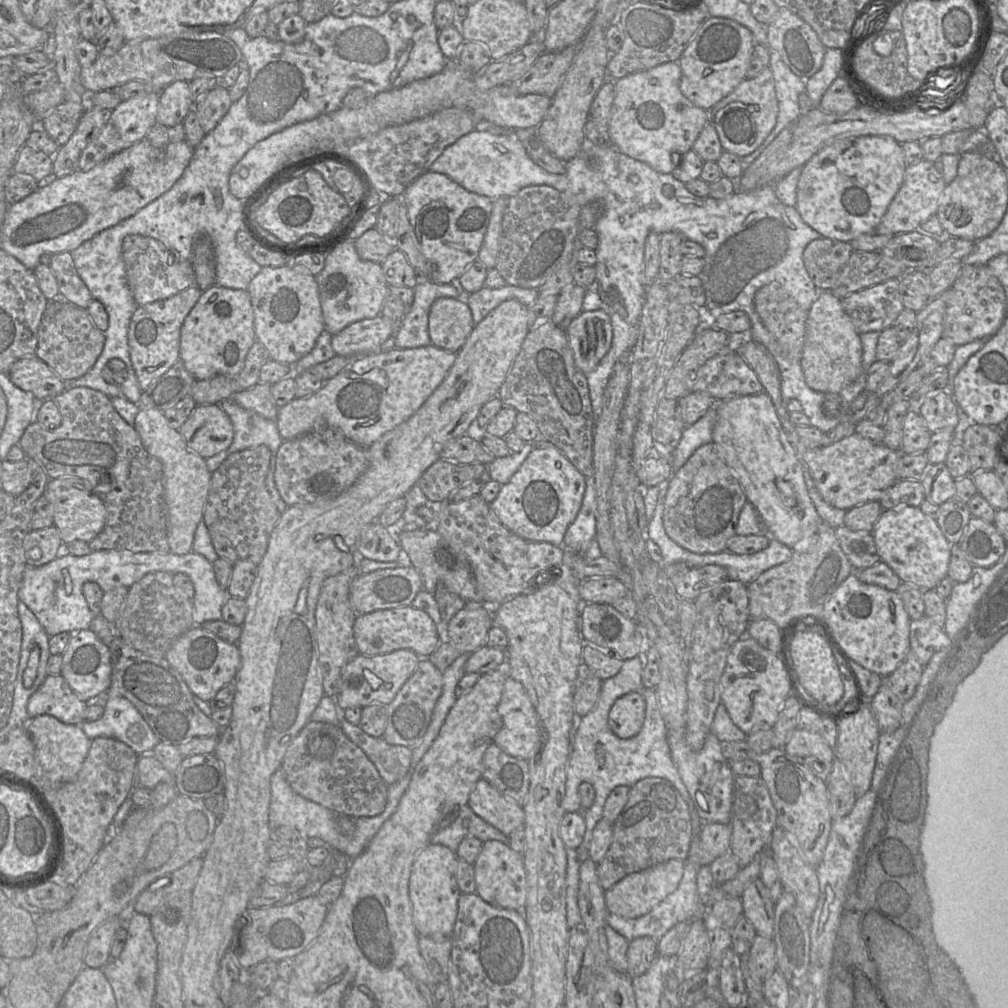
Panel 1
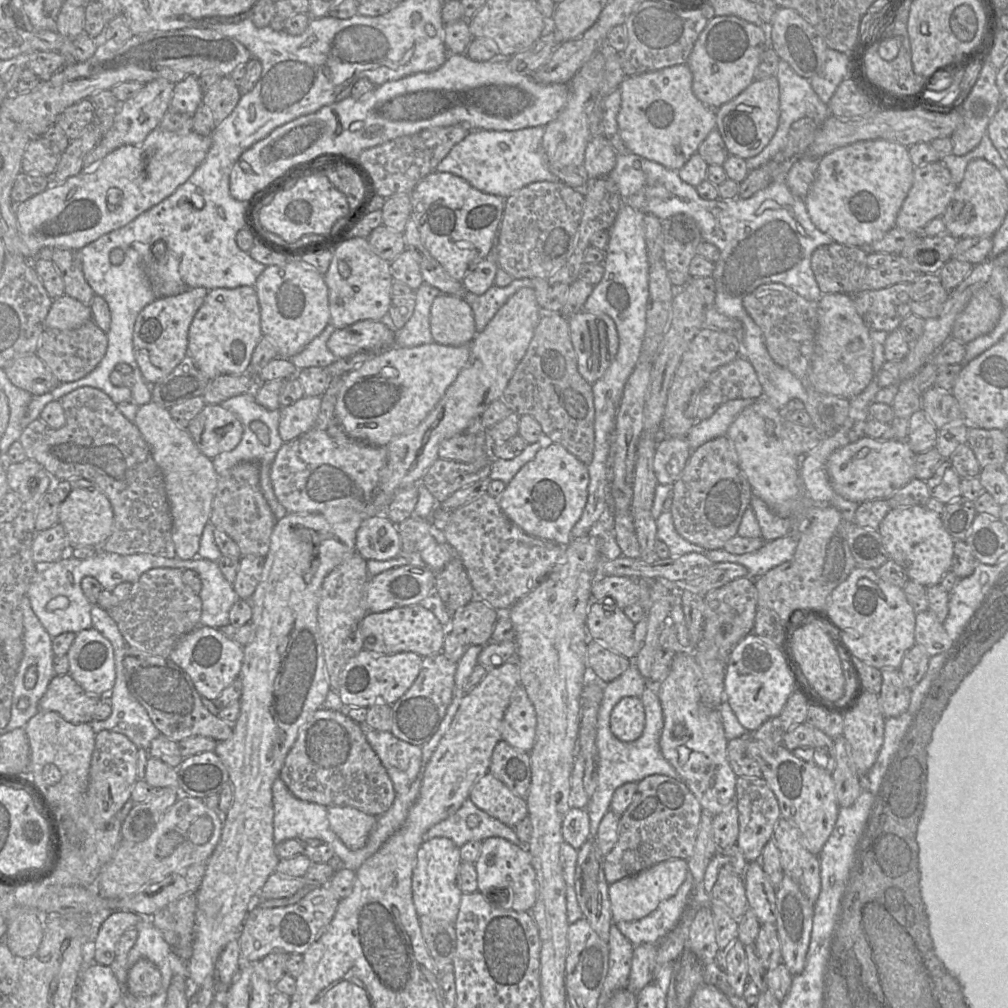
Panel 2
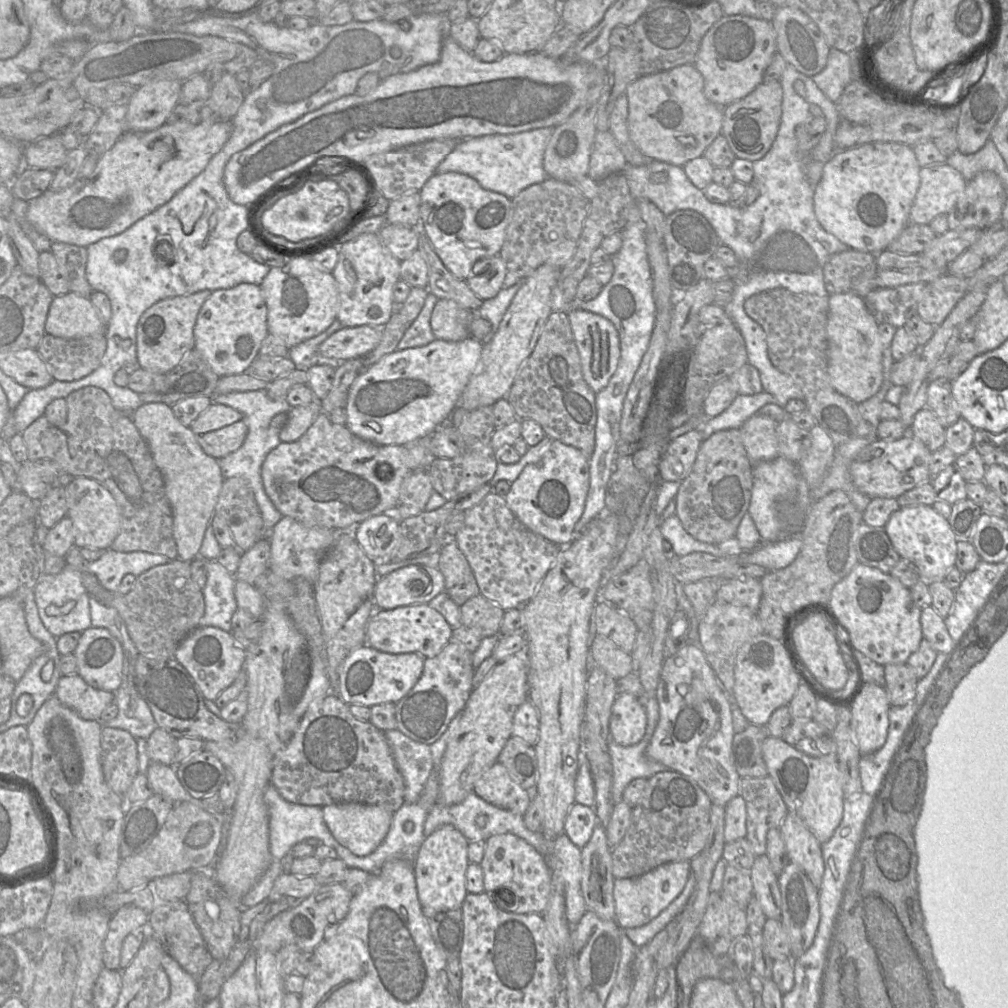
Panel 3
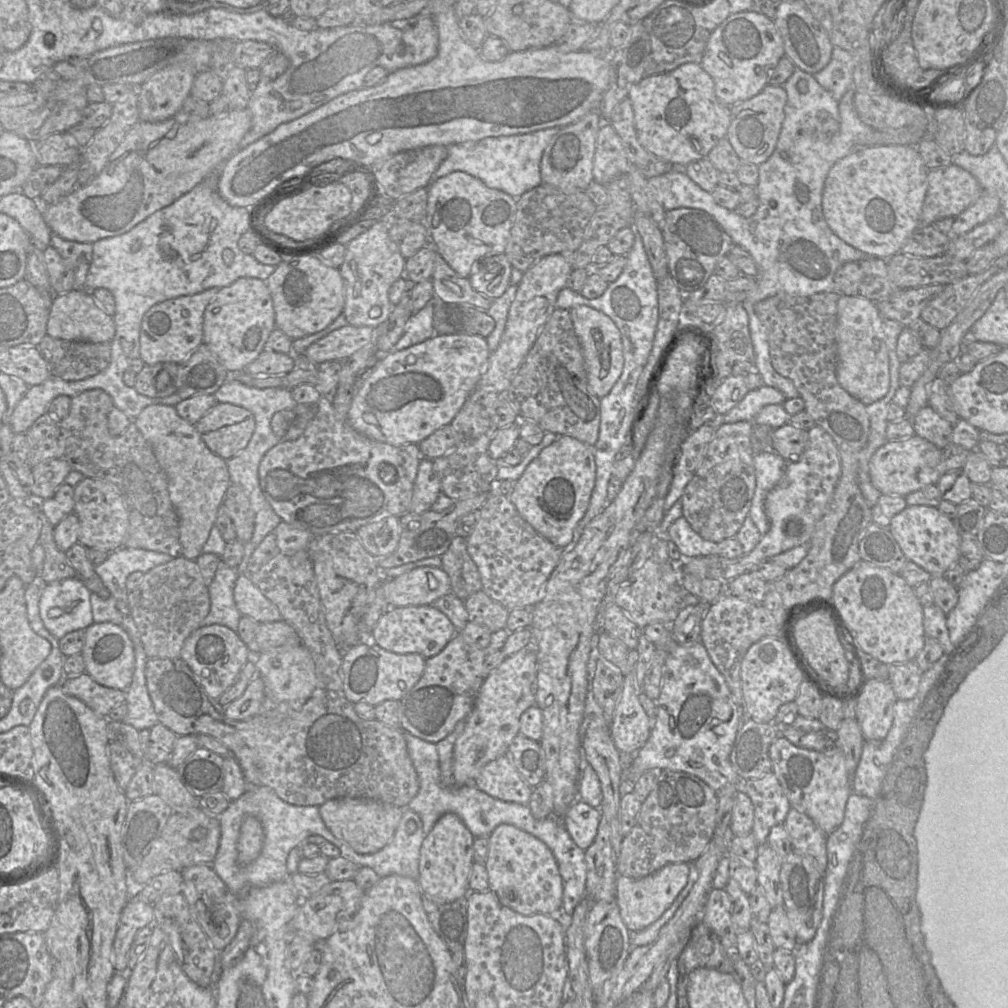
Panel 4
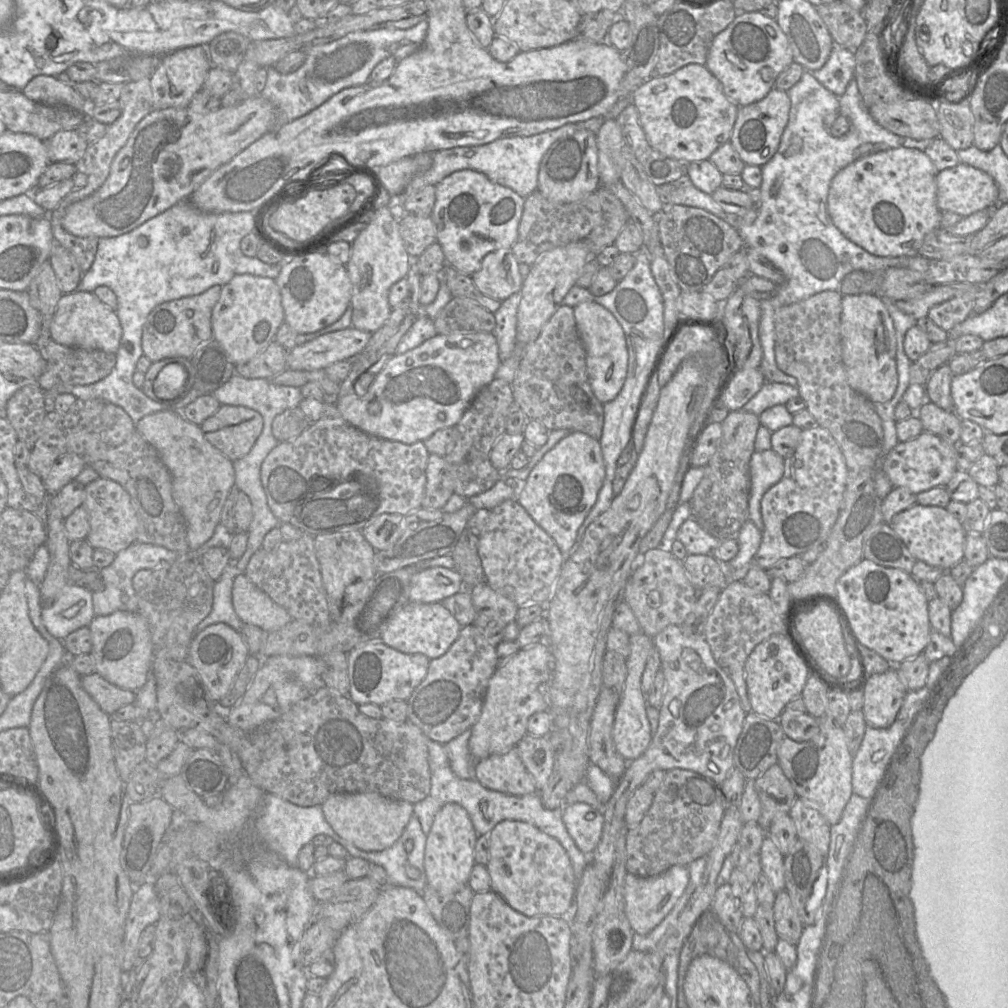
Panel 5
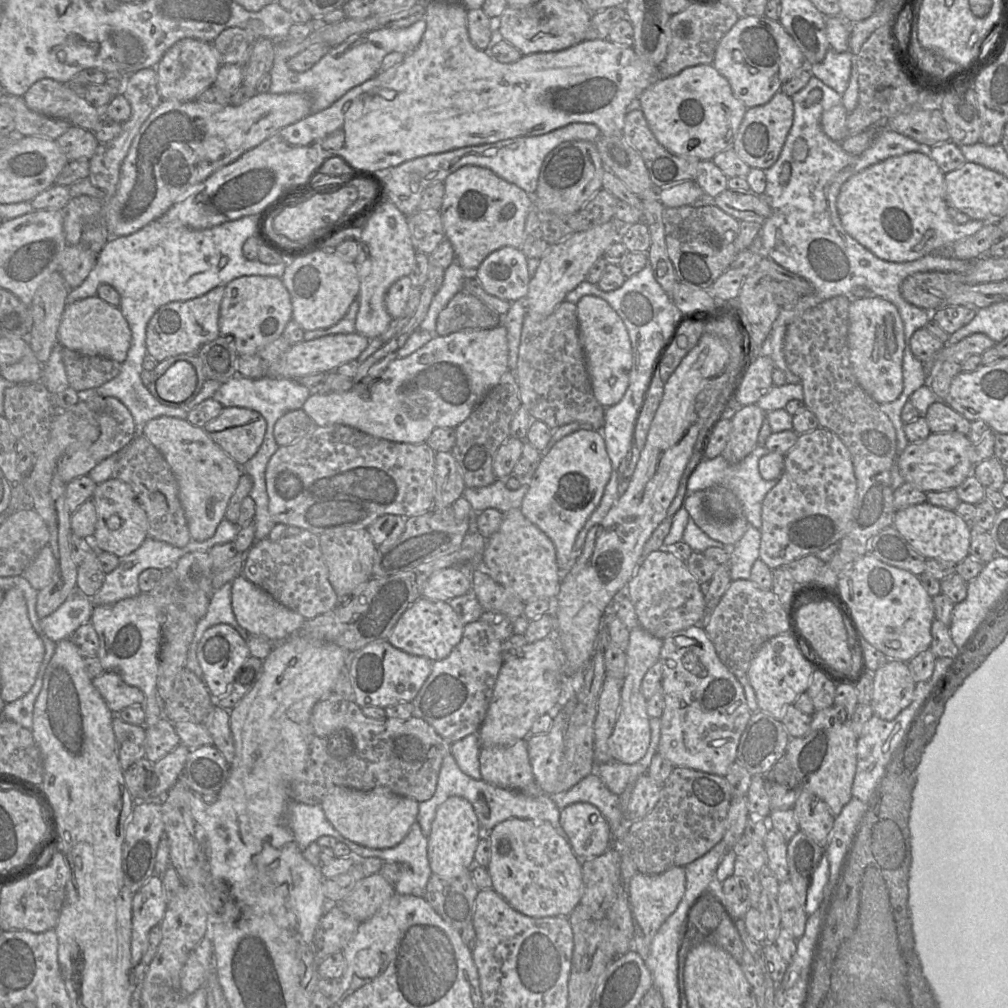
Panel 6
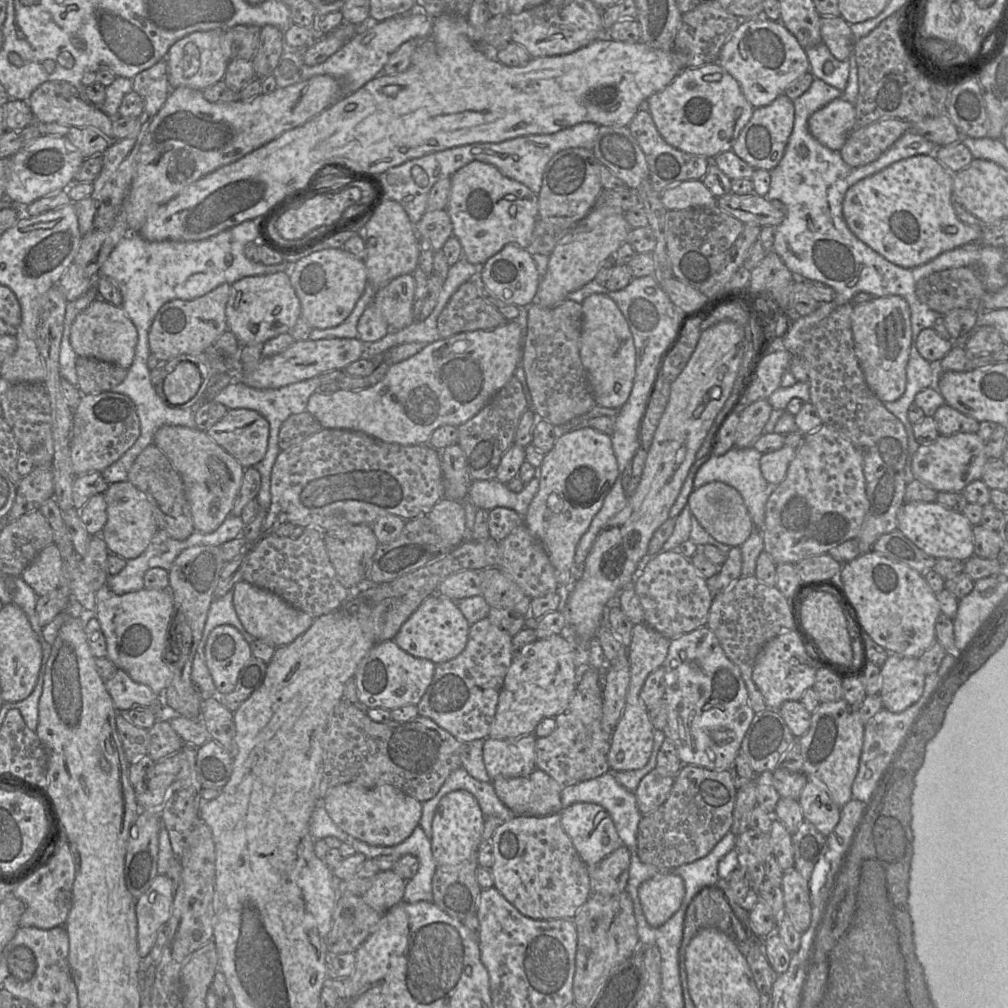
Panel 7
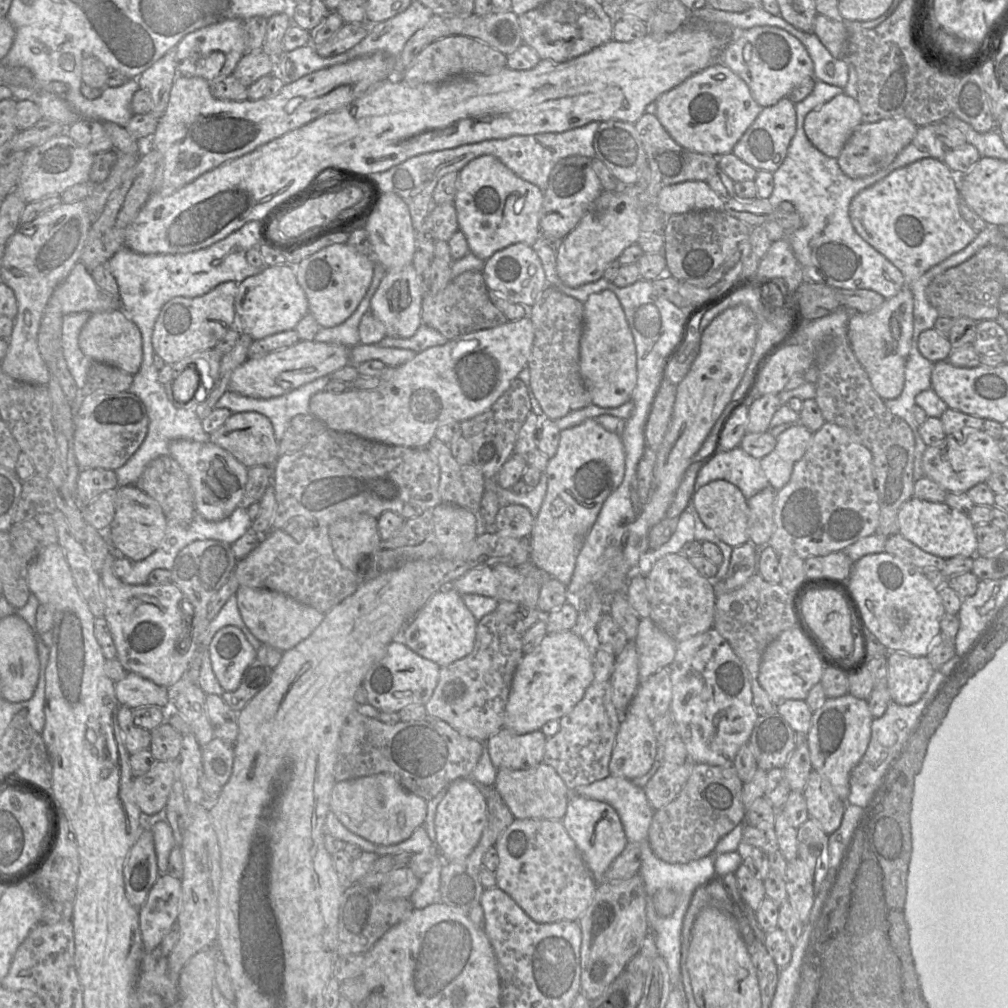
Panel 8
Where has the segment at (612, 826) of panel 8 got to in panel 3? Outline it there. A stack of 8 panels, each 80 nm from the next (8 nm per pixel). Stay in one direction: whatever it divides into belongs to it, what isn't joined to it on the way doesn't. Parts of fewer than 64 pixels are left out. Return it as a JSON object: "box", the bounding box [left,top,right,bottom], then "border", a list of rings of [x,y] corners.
{"box":[564,803,600,849],"border":[[[575,803],[567,814],[564,833],[573,844],[582,849],[598,824],[600,823],[593,808]]]}

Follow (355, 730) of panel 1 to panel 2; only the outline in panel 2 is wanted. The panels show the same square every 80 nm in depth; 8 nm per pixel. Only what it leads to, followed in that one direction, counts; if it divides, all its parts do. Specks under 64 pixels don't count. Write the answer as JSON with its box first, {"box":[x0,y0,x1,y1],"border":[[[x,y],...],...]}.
{"box":[361,724,422,794],"border":[[[361,724],[366,739],[385,767],[396,794],[406,793],[416,780],[422,764],[421,746]]]}

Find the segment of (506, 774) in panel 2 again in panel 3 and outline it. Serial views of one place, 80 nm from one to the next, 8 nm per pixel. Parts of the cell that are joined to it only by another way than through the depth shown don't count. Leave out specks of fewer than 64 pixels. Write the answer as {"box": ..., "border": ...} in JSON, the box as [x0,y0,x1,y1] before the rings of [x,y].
{"box":[497,736,539,790],"border":[[[512,736],[506,742],[497,761],[505,766],[511,778],[523,789],[535,790],[539,770],[534,745]]]}

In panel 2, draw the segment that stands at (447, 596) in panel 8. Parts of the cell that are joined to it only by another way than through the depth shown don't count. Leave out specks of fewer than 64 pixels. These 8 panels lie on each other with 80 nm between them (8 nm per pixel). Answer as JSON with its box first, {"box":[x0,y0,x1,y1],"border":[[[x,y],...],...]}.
{"box":[361,604,448,657],"border":[[[420,604],[397,607],[383,612],[368,612],[361,622],[364,649],[378,654],[414,652],[421,657],[442,652],[448,629]]]}

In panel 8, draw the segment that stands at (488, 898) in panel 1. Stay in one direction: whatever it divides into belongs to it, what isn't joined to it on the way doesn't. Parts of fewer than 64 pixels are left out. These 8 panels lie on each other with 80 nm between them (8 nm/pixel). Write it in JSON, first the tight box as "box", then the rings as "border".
{"box":[494,819,598,922],"border":[[[515,819],[497,840],[494,847],[499,856],[499,865],[494,872],[497,887],[506,892],[535,922],[577,921],[590,905],[598,883],[593,878],[562,821]]]}

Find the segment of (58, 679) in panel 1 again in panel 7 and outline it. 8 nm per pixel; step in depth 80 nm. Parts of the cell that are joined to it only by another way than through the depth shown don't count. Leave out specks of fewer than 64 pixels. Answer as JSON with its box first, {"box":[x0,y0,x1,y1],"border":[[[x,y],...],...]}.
{"box":[105,669,162,712],"border":[[[118,669],[115,675],[105,681],[105,687],[118,712],[138,707],[162,704],[161,696],[148,686],[135,682],[125,671]]]}

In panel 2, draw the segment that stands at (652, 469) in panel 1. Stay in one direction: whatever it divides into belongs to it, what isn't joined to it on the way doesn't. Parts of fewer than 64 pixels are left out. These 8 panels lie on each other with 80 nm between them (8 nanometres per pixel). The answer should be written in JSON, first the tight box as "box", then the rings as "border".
{"box":[653,437,692,485],"border":[[[685,437],[664,438],[656,443],[653,469],[659,484],[673,485],[692,453]]]}

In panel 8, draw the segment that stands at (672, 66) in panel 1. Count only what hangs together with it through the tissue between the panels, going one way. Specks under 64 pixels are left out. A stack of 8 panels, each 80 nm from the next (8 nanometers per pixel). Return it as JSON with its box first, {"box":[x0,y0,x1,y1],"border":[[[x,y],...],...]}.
{"box":[655,63,762,157],"border":[[[723,63],[711,64],[655,101],[656,117],[683,148],[720,157],[731,153],[762,107],[753,99],[747,84]]]}

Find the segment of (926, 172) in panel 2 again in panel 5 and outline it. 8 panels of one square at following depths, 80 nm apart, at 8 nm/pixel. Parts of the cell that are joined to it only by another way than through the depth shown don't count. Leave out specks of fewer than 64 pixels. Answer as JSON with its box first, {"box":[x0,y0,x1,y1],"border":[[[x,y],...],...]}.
{"box":[936,163,998,216],"border":[[[964,163],[938,171],[936,174],[937,207],[968,216],[998,204],[998,187],[991,176]]]}

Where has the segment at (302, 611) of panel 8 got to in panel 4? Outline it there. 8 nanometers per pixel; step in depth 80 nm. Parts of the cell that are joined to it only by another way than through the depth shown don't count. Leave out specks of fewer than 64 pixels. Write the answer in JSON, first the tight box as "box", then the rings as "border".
{"box":[234,574,282,623],"border":[[[239,574],[234,586],[234,601],[241,615],[249,616],[258,623],[282,620],[278,607],[263,595],[260,589],[252,583],[244,574]]]}

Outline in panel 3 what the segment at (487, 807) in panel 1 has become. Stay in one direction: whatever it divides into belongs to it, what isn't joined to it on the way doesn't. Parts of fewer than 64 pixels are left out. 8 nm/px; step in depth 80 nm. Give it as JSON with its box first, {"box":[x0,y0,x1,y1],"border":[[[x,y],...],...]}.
{"box":[473,762,532,815],"border":[[[499,762],[476,781],[473,792],[486,802],[518,815],[523,815],[532,801],[532,793],[517,784]]]}

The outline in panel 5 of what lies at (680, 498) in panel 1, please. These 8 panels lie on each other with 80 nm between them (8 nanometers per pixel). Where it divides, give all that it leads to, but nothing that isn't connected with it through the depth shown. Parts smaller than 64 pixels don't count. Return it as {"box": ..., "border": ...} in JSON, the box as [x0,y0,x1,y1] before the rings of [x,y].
{"box":[689,410,759,540],"border":[[[744,410],[731,411],[721,422],[722,436],[717,449],[704,466],[704,476],[689,501],[691,518],[703,530],[721,540],[735,538],[748,519],[748,500],[751,489],[750,459],[755,451],[759,416]]]}

